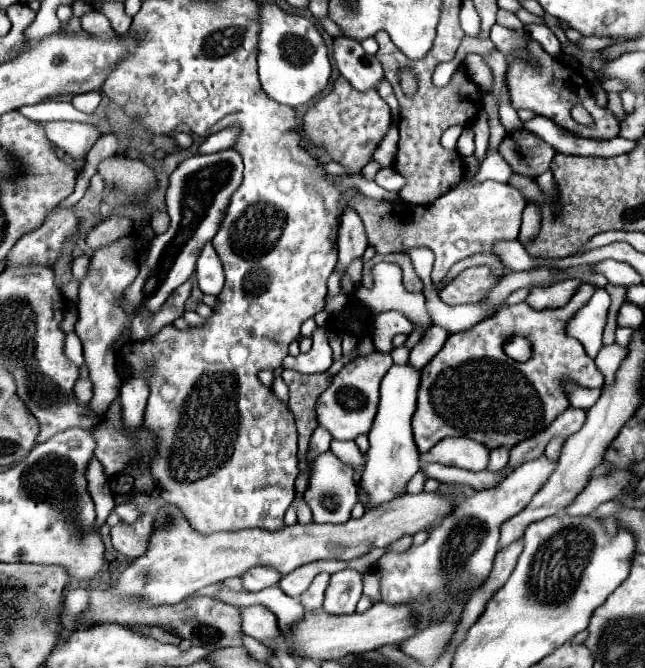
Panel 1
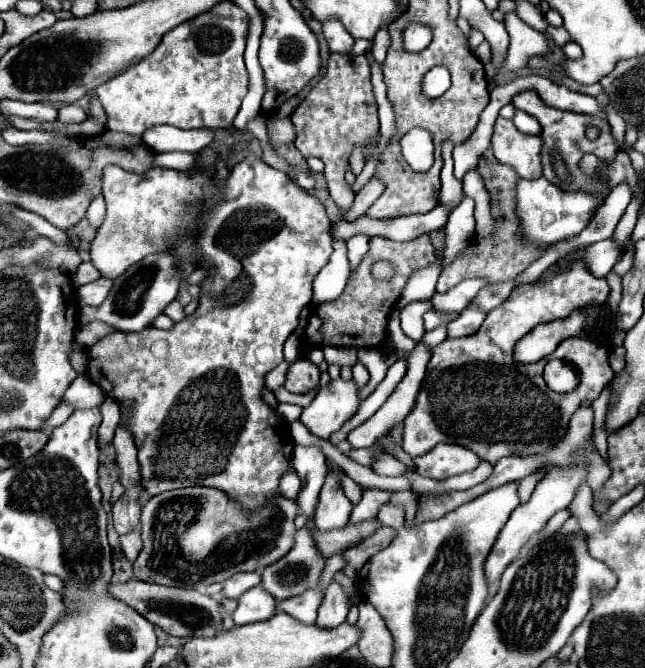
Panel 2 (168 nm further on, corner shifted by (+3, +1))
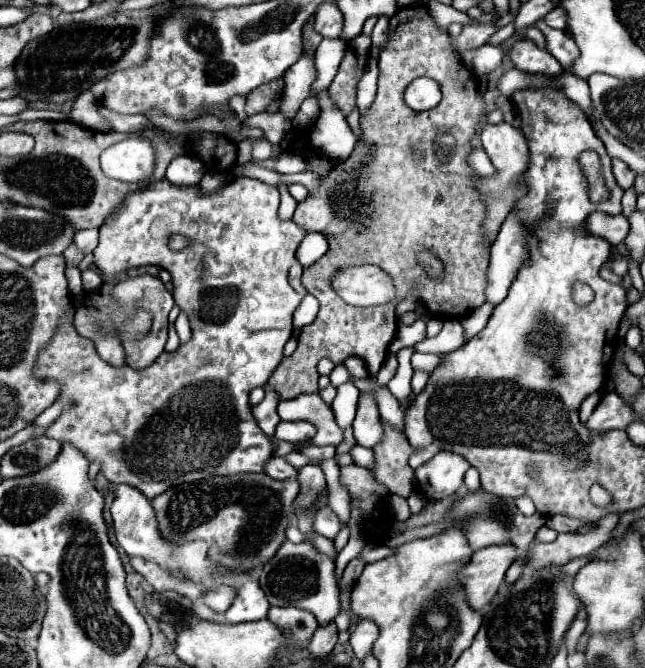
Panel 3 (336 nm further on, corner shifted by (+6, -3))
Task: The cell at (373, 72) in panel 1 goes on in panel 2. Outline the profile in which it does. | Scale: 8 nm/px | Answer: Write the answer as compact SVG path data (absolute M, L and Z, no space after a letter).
M337 20L323 22L323 36L325 36L327 44L329 44L331 54L343 54L343 56L353 58L351 48L353 48L355 40L353 40L353 36L345 30L345 26L341 26L341 22L337 22Z

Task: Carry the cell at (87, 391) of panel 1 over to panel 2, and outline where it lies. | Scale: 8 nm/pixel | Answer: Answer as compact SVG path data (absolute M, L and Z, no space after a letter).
M61 402L61 404L55 408L55 412L51 414L51 418L47 420L47 428L55 428L55 426L63 424L63 422L71 416L71 412L73 412L73 406L67 404L67 402Z

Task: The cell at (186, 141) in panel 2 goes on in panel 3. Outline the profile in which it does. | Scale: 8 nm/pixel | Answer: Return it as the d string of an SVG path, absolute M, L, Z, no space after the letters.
M98 104L98 112L110 122L110 126L116 130L116 132L140 132L144 128L152 128L152 122L142 116L142 114L116 114L112 110L108 110L106 106Z

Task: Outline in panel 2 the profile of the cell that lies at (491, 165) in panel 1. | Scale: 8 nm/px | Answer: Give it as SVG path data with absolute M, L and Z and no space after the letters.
M437 204L427 214L411 214L411 216L399 216L393 220L371 220L369 216L361 216L355 222L339 220L333 224L331 234L333 238L349 240L355 234L367 234L367 236L385 236L389 240L407 242L413 240L425 232L443 228L449 218L449 208L445 204Z

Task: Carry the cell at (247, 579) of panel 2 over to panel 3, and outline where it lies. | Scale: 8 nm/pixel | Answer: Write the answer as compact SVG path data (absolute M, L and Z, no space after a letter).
M220 584L220 586L214 586L214 588L206 590L202 600L214 612L226 612L230 608L230 602L234 600L234 590L230 590L230 586L222 586Z

